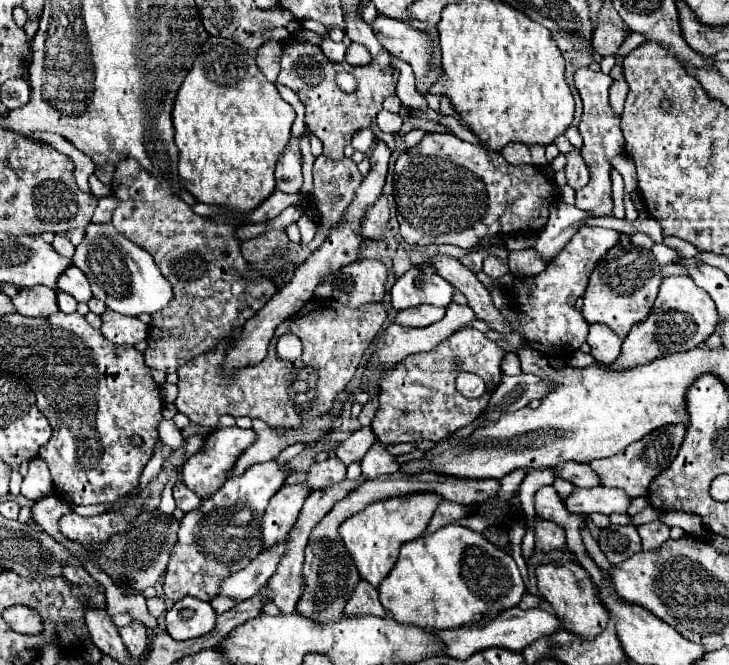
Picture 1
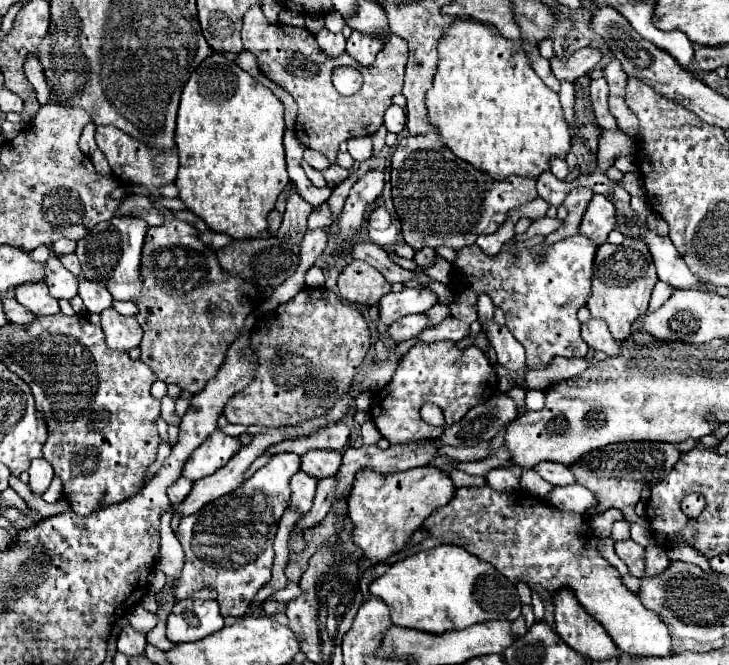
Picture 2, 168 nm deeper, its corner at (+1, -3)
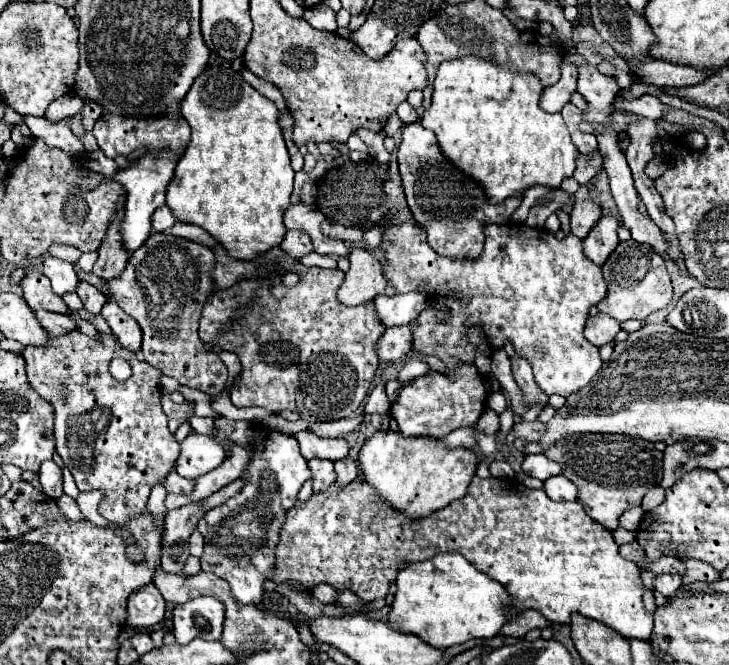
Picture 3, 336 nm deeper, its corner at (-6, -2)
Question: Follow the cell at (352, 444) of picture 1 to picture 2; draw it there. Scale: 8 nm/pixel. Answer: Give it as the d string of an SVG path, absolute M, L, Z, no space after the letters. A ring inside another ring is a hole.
M332 424L312 436L302 436L298 440L286 440L282 444L276 444L274 448L268 448L264 454L278 454L278 452L294 452L298 456L304 456L308 450L342 450L348 444L350 430L344 424Z

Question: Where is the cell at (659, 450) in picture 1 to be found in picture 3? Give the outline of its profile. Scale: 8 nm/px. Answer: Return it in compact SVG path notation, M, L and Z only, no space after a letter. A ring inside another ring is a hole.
M575 435L571 439L561 439L561 443L547 449L533 441L525 447L525 455L529 453L543 453L551 461L559 463L565 469L565 477L577 485L577 501L583 505L587 515L609 531L615 531L619 527L619 515L629 507L641 505L647 489L659 485L663 477L663 453L657 451L653 443L639 437Z

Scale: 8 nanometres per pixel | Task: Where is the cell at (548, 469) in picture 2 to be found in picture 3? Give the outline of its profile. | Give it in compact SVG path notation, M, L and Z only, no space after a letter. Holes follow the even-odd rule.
M525 455L525 461L523 461L521 467L523 467L523 471L527 475L537 477L541 481L545 481L545 479L561 473L561 467L555 461L547 459L545 455Z

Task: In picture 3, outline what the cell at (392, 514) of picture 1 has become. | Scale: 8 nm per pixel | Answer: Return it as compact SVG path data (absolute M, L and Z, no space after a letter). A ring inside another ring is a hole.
M377 431L371 439L367 439L359 451L359 467L365 475L365 481L373 485L381 497L385 497L395 509L405 511L413 519L429 515L437 509L447 507L451 501L461 499L467 495L467 487L477 471L479 457L471 449L467 451L465 447L455 447L451 451L449 447L443 447L443 439L407 439L399 435L399 431Z

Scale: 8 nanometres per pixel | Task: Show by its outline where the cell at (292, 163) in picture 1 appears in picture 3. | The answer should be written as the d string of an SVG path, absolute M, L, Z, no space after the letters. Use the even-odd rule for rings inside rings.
M287 231L281 247L283 247L283 251L287 251L295 259L301 259L301 257L305 257L305 255L309 255L313 251L309 235L299 233L299 231Z

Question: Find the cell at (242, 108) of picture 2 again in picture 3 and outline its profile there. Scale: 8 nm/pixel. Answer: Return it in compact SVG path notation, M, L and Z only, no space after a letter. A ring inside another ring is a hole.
M207 67L191 85L179 105L183 117L191 127L191 141L187 151L175 167L175 175L167 187L167 207L181 223L203 227L227 249L227 255L239 261L251 261L257 255L281 245L287 233L283 225L283 213L291 205L293 175L289 153L283 141L281 127L277 125L279 111L263 95L259 95L241 73L231 67Z

